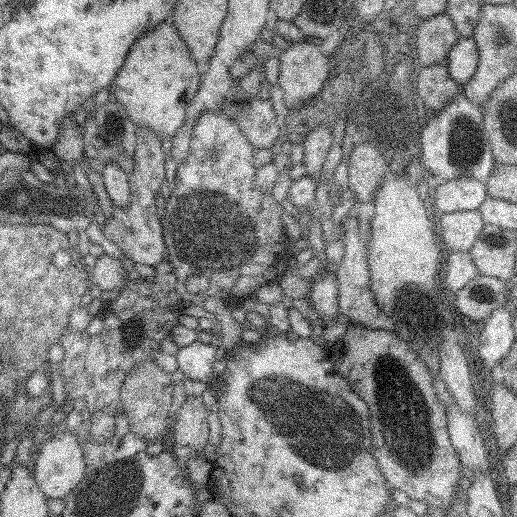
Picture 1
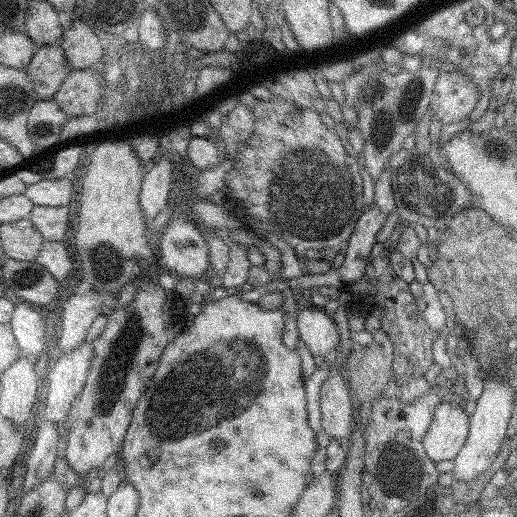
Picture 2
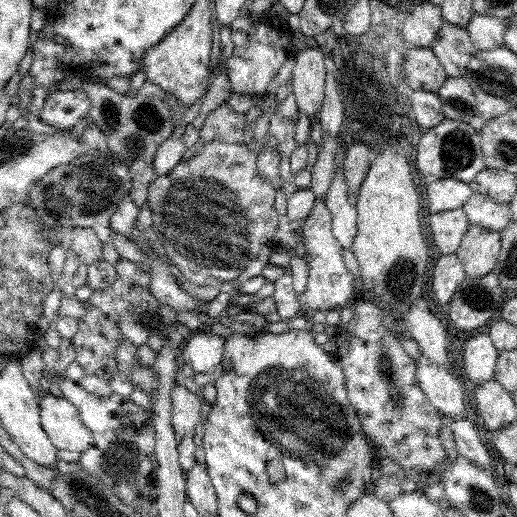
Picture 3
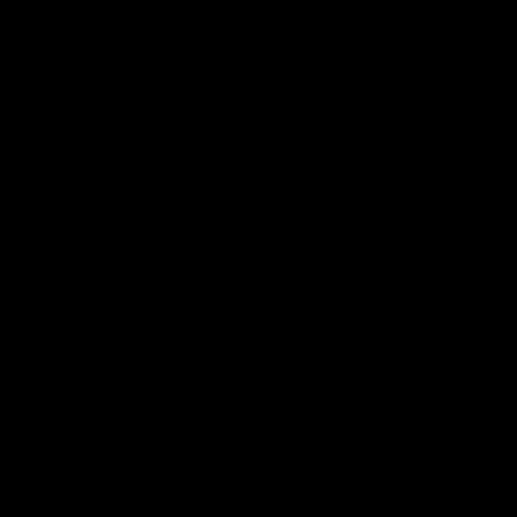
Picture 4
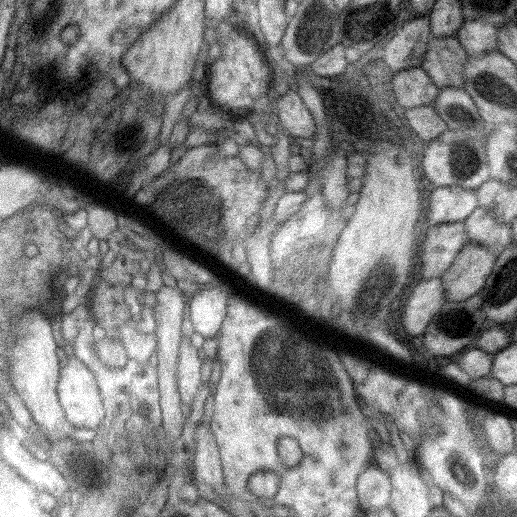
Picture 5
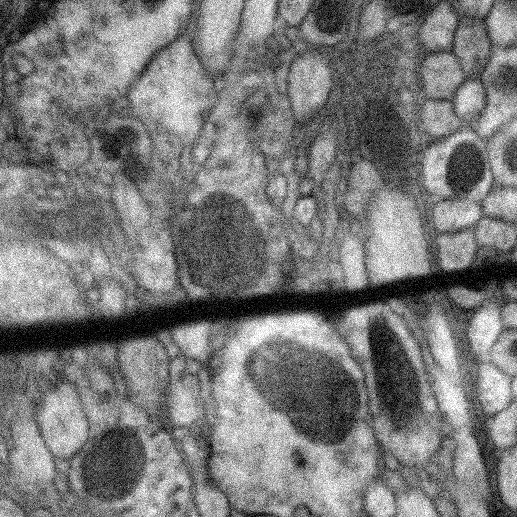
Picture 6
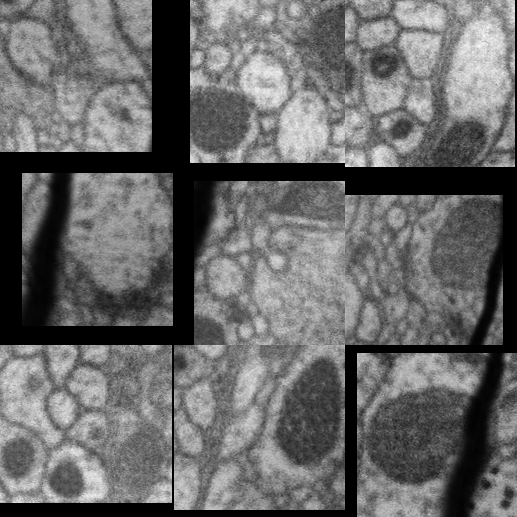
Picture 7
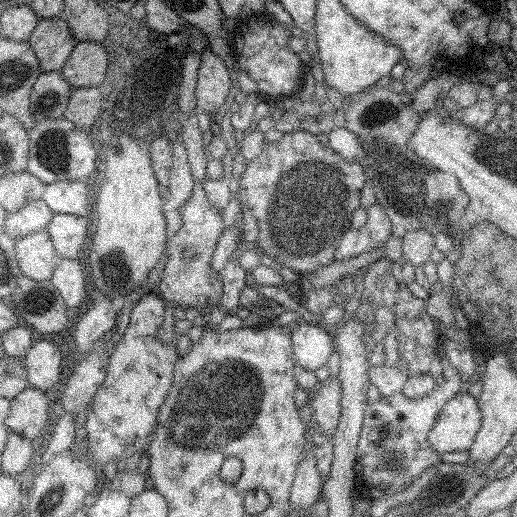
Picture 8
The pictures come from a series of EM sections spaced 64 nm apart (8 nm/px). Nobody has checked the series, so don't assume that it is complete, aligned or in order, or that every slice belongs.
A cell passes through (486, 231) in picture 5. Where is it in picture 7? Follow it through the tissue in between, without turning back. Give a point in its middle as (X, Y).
(376, 33)

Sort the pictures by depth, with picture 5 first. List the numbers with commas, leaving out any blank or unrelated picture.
5, 8, 3, 2, 6, 1, 7

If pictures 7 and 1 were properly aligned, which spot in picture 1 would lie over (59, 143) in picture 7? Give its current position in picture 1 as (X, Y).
(278, 168)

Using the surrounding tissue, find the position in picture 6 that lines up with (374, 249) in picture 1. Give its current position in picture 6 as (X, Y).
(374, 272)

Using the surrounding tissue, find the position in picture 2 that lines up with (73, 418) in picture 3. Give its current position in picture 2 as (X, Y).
(439, 421)

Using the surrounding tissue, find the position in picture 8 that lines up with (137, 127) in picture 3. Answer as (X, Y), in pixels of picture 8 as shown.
(385, 124)

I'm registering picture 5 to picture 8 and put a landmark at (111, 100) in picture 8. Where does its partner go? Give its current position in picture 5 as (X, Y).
(397, 121)

